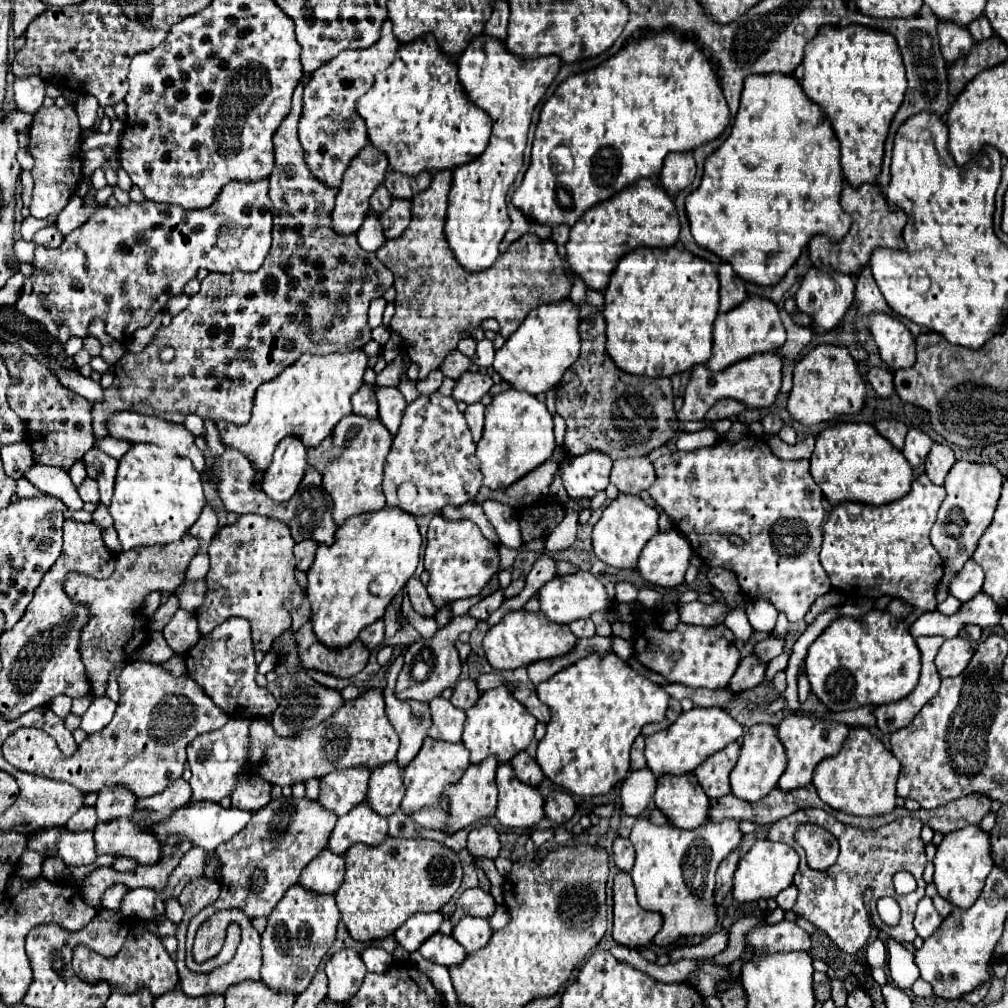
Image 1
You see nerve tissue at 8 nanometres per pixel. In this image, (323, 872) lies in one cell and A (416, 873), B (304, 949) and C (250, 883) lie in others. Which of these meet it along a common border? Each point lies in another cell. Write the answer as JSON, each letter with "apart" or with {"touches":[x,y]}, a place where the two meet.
{"A":{"touches":[344,875]},"B":{"touches":[314,892]},"C":{"touches":[307,864]}}

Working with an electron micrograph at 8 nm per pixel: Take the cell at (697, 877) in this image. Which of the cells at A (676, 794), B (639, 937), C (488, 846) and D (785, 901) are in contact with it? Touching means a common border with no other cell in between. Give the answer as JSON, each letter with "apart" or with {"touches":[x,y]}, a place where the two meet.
{"A":{"touches":[685,829]},"B":{"touches":[644,908]},"C":"apart","D":"apart"}

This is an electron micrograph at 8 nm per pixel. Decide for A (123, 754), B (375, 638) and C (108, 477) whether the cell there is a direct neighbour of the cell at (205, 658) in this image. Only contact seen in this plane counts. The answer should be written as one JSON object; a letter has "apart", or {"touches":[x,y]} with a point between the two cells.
{"A":{"touches":[209,696]},"B":"apart","C":"apart"}

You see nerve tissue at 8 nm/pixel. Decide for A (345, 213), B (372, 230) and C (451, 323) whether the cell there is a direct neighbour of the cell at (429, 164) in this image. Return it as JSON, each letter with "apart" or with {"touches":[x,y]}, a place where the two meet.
{"A":{"touches":[381,152]},"B":"apart","C":{"touches":[440,170]}}

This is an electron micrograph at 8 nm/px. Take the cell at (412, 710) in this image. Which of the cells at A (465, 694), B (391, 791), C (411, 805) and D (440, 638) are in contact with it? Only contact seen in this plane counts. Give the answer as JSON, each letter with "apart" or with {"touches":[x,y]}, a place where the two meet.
{"A":"apart","B":{"touches":[398,764]},"C":{"touches":[418,752]},"D":{"touches":[395,683]}}

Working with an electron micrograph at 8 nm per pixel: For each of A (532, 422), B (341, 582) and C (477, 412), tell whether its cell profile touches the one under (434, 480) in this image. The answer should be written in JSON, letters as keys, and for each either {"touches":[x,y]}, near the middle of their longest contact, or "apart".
{"A":{"touches":[478,464]},"B":{"touches":[402,509]},"C":{"touches":[469,429]}}

